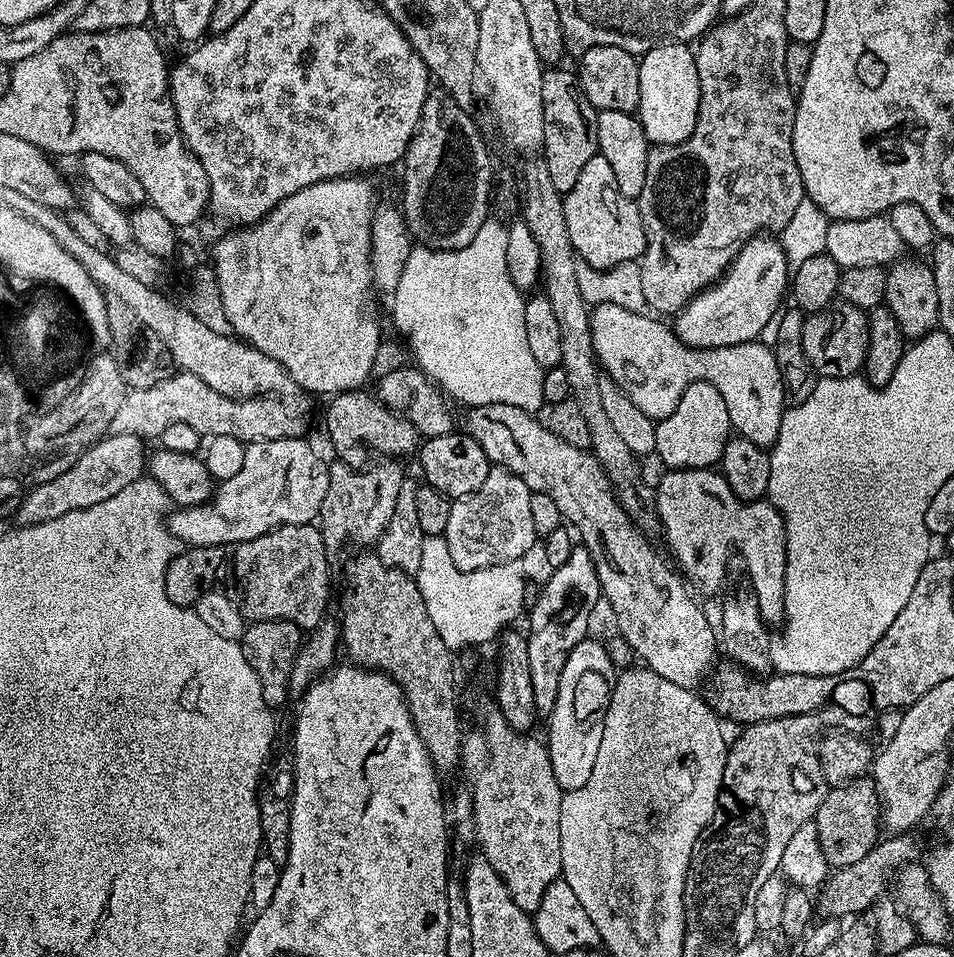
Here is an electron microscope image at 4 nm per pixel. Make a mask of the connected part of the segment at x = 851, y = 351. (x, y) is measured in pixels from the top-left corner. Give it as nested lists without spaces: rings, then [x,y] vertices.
[[[833,302],[821,312],[805,315],[802,326],[802,350],[806,350],[806,358],[817,377],[857,375],[864,367],[869,346],[868,312],[863,308]]]

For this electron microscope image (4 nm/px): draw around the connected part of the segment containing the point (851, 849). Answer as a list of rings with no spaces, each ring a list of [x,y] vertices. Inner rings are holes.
[[[861,778],[831,787],[822,806],[818,806],[814,825],[817,842],[833,869],[862,862],[862,858],[870,854],[870,850],[876,847],[882,836],[880,795],[876,791],[875,780]]]

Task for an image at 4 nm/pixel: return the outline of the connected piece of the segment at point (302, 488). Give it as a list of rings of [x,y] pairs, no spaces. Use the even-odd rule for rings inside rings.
[[[307,439],[295,440],[259,440],[246,447],[246,459],[242,461],[242,470],[238,470],[238,474],[234,474],[234,478],[226,478],[219,481],[218,487],[215,489],[211,500],[204,504],[199,504],[193,508],[177,507],[170,516],[170,531],[181,545],[191,546],[193,548],[209,548],[210,546],[218,546],[219,544],[237,544],[238,542],[246,542],[250,538],[258,538],[262,534],[266,534],[275,528],[281,528],[283,524],[310,524],[313,523],[320,515],[320,507],[322,506],[322,498],[326,498],[326,486],[330,486],[330,478],[328,470],[330,467],[329,461],[324,461],[310,445],[307,444]]]

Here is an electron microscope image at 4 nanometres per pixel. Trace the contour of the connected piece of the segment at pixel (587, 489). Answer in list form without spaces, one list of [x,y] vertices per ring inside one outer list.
[[[487,404],[468,408],[465,413],[463,431],[467,432],[470,438],[474,438],[478,446],[482,446],[486,458],[495,467],[510,470],[510,474],[518,474],[518,478],[522,478],[522,482],[532,493],[546,494],[554,498],[554,506],[570,525],[578,540],[580,535],[579,543],[588,551],[598,570],[600,591],[606,604],[608,600],[609,606],[612,607],[616,628],[620,631],[621,638],[644,659],[641,660],[643,667],[666,678],[666,682],[674,682],[674,686],[699,689],[699,684],[703,680],[705,683],[706,677],[713,671],[714,661],[718,656],[717,633],[712,633],[712,624],[708,621],[707,614],[692,601],[691,594],[684,589],[685,581],[668,569],[669,561],[664,561],[652,549],[651,542],[644,537],[647,535],[628,517],[628,512],[616,499],[608,475],[591,451],[570,446],[570,442],[562,442],[562,438],[558,438],[558,434],[550,434],[550,430],[546,430],[546,426],[542,426],[533,413],[518,406]]]

